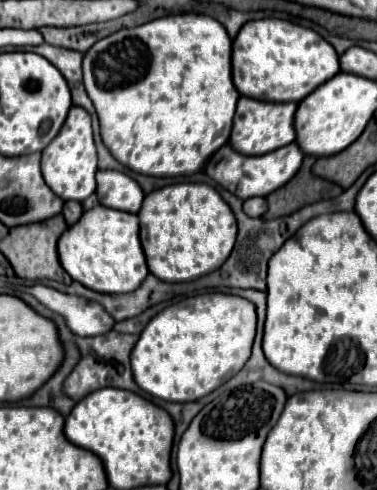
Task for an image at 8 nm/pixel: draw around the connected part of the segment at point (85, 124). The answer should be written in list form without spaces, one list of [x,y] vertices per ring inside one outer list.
[[[73,106],[69,110],[69,116],[57,134],[57,138],[43,150],[43,160],[41,160],[41,172],[43,178],[47,180],[47,186],[63,200],[77,200],[83,202],[89,198],[95,188],[95,172],[97,172],[97,150],[93,142],[93,132],[91,132],[91,116],[87,110]]]

